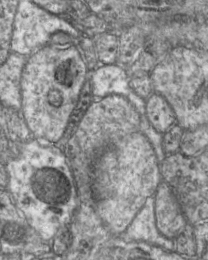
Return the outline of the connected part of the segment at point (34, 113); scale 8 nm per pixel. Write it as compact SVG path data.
M46 44L28 56L20 82L22 99L20 114L33 137L50 144L57 144L63 138L87 78L88 68L76 44L65 47Z

